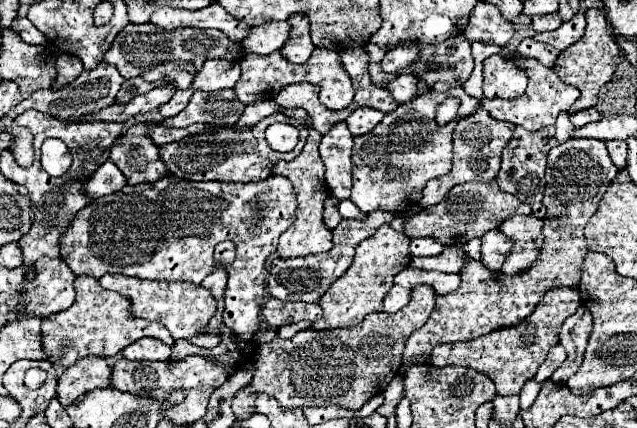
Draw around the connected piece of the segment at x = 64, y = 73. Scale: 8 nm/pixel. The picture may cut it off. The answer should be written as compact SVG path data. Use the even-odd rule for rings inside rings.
M60 54L56 58L56 80L52 82L52 88L62 88L70 82L74 82L82 72L82 64L76 56Z

